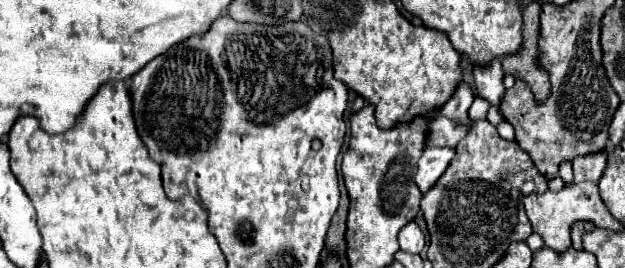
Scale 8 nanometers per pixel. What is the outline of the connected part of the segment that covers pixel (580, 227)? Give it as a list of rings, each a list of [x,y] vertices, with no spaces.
[[[580,221],[580,223],[576,223],[572,227],[572,247],[576,251],[582,251],[582,235],[592,231],[592,229],[594,229],[594,225],[592,223],[584,223],[584,221]]]

